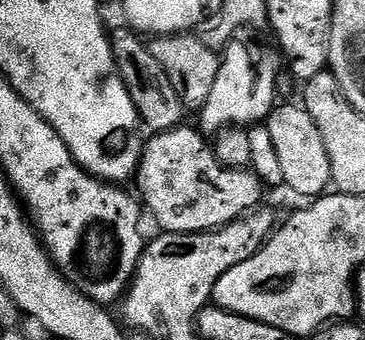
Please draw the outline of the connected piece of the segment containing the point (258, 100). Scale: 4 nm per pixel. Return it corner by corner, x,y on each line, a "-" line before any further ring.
233,40
224,47
220,55
221,67
219,76
215,76
215,84
211,88
211,96
207,96
207,104
199,112
199,129
206,136
216,136
229,127
248,128
254,124
261,124
269,117
273,107
278,105
277,98
277,58
269,50
260,50
257,46
244,46
243,43

